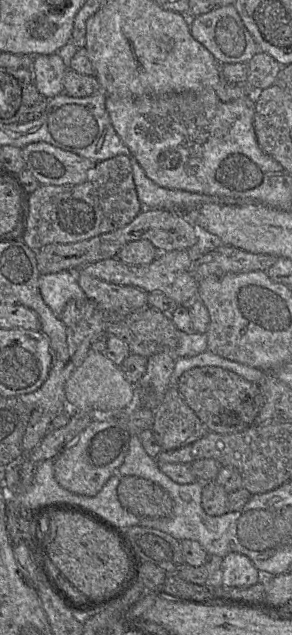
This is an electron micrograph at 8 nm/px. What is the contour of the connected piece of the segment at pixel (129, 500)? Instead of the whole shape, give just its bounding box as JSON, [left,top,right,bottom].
[117,477,173,519]

